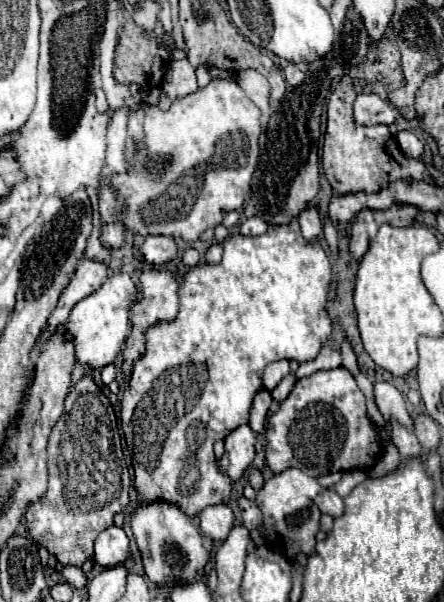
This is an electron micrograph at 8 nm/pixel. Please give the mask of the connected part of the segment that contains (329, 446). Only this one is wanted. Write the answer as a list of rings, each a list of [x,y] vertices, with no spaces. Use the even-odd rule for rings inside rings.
[[[344,367],[316,371],[296,381],[292,393],[280,409],[268,417],[266,463],[274,473],[298,467],[310,477],[334,471],[372,469],[382,455],[380,439],[366,415],[366,399],[352,373]]]

